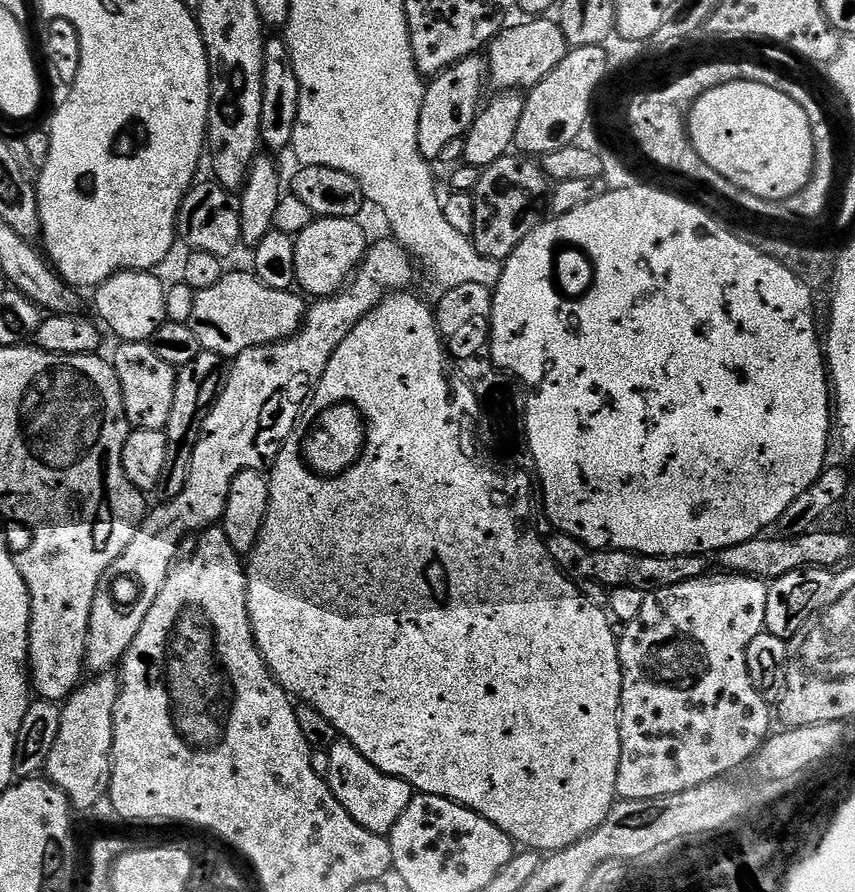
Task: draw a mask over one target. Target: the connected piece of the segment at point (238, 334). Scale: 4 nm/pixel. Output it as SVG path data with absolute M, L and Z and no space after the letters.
M229 271L219 285L205 295L208 296L205 300L204 297L197 299L194 327L204 351L235 358L251 348L289 340L304 327L306 303L303 295L295 296L284 286L273 286L248 272Z

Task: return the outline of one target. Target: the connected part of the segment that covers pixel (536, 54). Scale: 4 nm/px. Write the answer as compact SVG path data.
M532 18L529 24L505 27L486 52L490 80L500 90L531 90L541 84L568 57L570 45L559 23L552 18Z

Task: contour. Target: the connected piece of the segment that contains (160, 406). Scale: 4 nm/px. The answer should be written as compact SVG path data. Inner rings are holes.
M151 343L119 345L114 367L120 380L120 389L124 395L124 413L133 429L165 431L173 423L172 411L176 409L177 369L170 362L164 362L152 349Z

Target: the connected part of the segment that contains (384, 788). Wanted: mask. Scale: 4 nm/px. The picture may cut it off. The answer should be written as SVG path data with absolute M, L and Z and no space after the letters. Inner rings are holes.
M340 738L332 748L327 750L330 758L330 770L327 778L334 798L366 830L387 837L394 830L398 818L406 814L406 806L410 806L414 795L411 784L402 778L386 774L378 770L349 740Z

